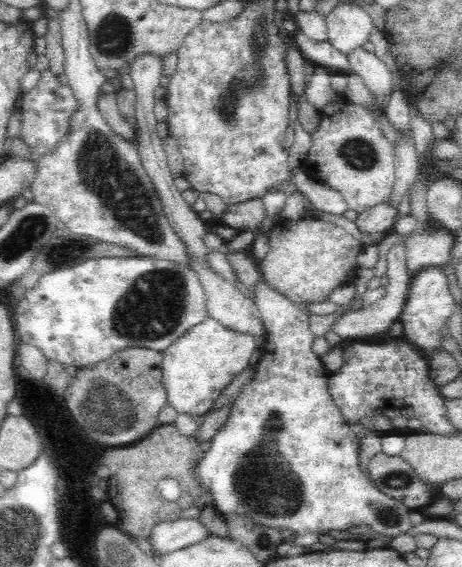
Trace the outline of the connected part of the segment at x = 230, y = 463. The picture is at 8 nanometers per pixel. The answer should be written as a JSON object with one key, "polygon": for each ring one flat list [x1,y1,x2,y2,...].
{"polygon":[[264,277,256,283,256,290,254,290,254,303,258,307,263,322,263,327,266,335,266,344,261,349,261,356,256,365,254,366,254,377,249,382,241,387,240,392,237,394,236,399,233,400,232,410,230,416,226,420,226,424,222,424,216,432,216,436,212,436,211,447,204,452,202,460,194,466,193,476,199,480,204,489,210,489,214,502,212,506,216,513,223,517,226,514,238,514,239,516,246,516,250,518,251,522,260,524,261,526,270,526,276,528,289,528,296,538,304,538,314,536,314,542,319,540,320,535,328,534,329,531,344,531,352,527,366,526,371,528,374,532,380,532,387,538,394,538,400,534,407,533,408,529,414,524,411,522,410,514,412,510,408,509,402,502,396,501,391,496,383,494,371,480,367,472,362,472,358,465,358,457,360,452,361,440,358,439,354,431,350,428,350,422,347,421,341,410,334,404,331,394,329,392,329,376,326,376,328,371,320,356,314,351,312,346,315,336,312,335,309,329,308,317,309,313,302,312,296,308,285,296,278,294,269,284,264,282]]}

